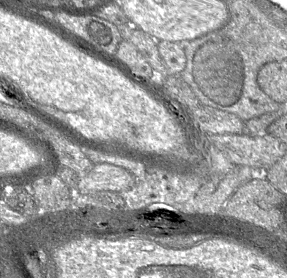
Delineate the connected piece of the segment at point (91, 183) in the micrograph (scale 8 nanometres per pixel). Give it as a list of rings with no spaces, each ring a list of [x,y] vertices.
[[[99,163],[79,179],[77,190],[80,193],[121,192],[133,185],[134,177],[128,170],[109,163]]]

